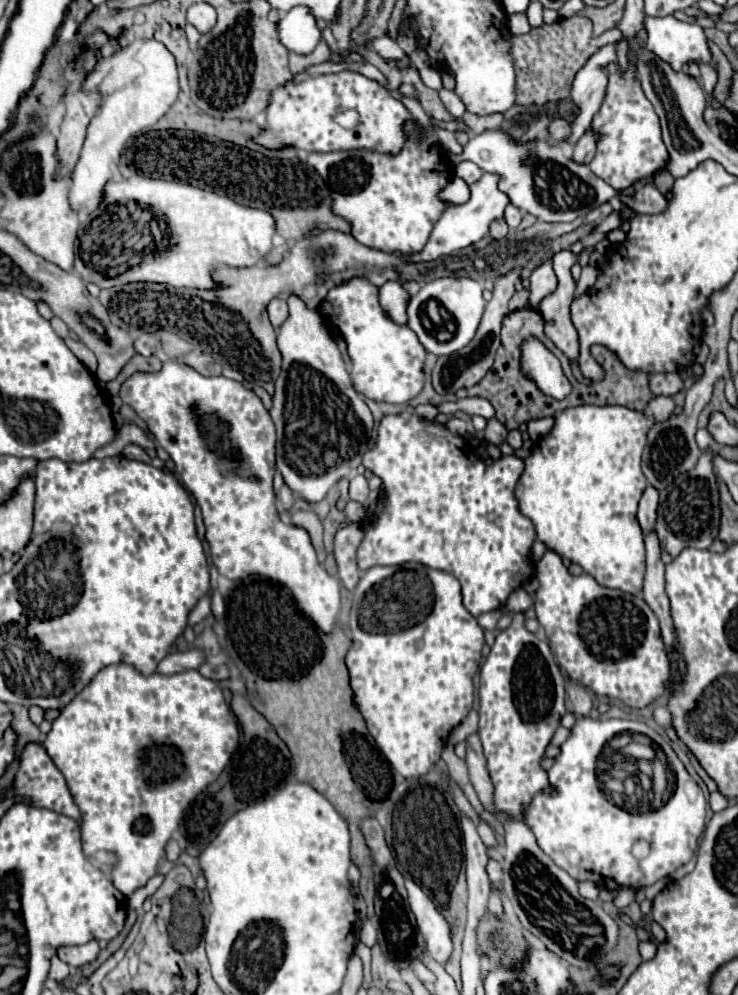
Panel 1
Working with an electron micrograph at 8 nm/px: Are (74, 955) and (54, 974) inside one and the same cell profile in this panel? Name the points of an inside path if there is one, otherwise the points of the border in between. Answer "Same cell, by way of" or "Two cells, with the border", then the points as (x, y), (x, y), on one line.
Two cells, with the border (57, 955), (58, 958), (60, 958), (60, 960), (63, 960), (64, 962), (66, 962), (66, 964), (69, 964), (73, 969)

